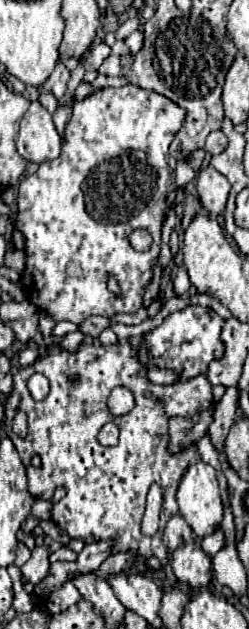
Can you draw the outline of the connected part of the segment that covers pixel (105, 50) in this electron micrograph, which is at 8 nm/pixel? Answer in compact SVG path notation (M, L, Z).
M102 41L102 43L94 43L88 53L86 53L86 71L98 71L98 67L102 65L102 61L110 55L110 47Z

